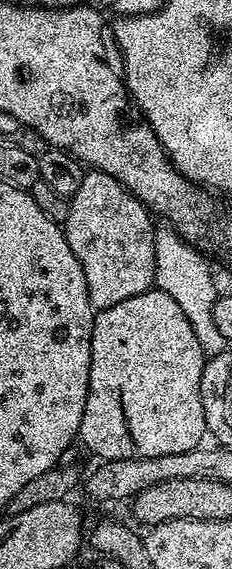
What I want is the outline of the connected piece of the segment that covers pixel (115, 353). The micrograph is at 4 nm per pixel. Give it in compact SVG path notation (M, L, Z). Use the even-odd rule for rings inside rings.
M153 289L146 293L138 293L138 297L129 297L127 301L118 301L118 305L110 305L106 309L96 311L92 321L92 360L90 361L90 377L88 378L88 396L86 409L82 413L79 442L84 442L88 451L97 455L97 460L133 459L134 457L166 457L170 453L186 453L190 449L201 446L205 442L208 426L202 409L202 369L206 356L202 345L198 345L198 337L194 337L194 329L190 321L186 321L186 313L178 309L174 297Z

